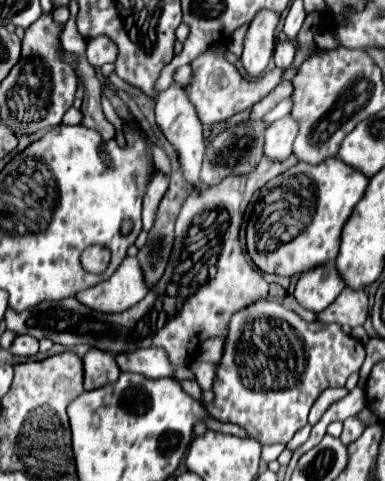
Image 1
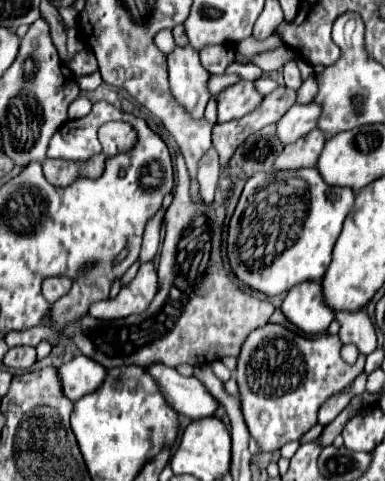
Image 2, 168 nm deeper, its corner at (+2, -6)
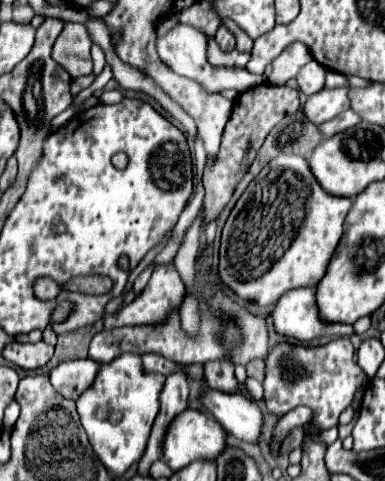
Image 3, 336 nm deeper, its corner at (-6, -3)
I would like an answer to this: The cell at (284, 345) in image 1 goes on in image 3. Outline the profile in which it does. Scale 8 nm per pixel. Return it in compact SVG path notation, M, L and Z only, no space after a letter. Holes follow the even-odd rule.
M346 337L336 339L324 347L300 347L280 343L266 357L264 397L268 411L286 415L298 405L308 405L314 411L312 425L316 429L330 429L338 425L340 413L352 403L354 393L366 383L368 377L358 367L358 363L354 363L354 347Z

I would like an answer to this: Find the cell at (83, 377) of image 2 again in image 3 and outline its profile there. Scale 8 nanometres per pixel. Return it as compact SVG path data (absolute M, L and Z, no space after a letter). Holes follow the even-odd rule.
M90 357L62 361L50 371L52 387L66 399L78 399L80 393L94 381L98 373L98 363Z

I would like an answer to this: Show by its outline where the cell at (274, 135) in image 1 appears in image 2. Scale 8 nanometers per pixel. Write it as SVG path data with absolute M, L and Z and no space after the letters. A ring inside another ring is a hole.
M314 102L308 104L294 104L278 122L276 122L276 136L282 146L288 146L314 130L316 120L320 116L320 108Z

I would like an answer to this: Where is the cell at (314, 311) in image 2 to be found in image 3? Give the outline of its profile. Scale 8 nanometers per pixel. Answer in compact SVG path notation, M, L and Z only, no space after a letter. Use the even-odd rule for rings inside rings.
M292 289L280 297L270 313L274 321L274 331L284 337L294 337L298 341L310 341L322 335L350 337L354 335L352 325L324 325L318 317L314 289Z

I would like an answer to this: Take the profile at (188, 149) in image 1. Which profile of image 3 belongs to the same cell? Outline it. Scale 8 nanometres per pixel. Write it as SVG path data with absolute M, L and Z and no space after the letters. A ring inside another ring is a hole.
M176 23L166 35L158 37L156 41L156 49L158 55L162 59L164 65L168 65L168 69L172 69L176 75L184 75L188 79L198 81L202 87L206 87L210 93L218 93L222 89L234 89L238 93L248 91L250 87L256 87L260 83L266 81L264 75L252 75L246 69L236 69L236 67L212 67L206 59L206 35L196 29L194 25L184 25L184 23Z

